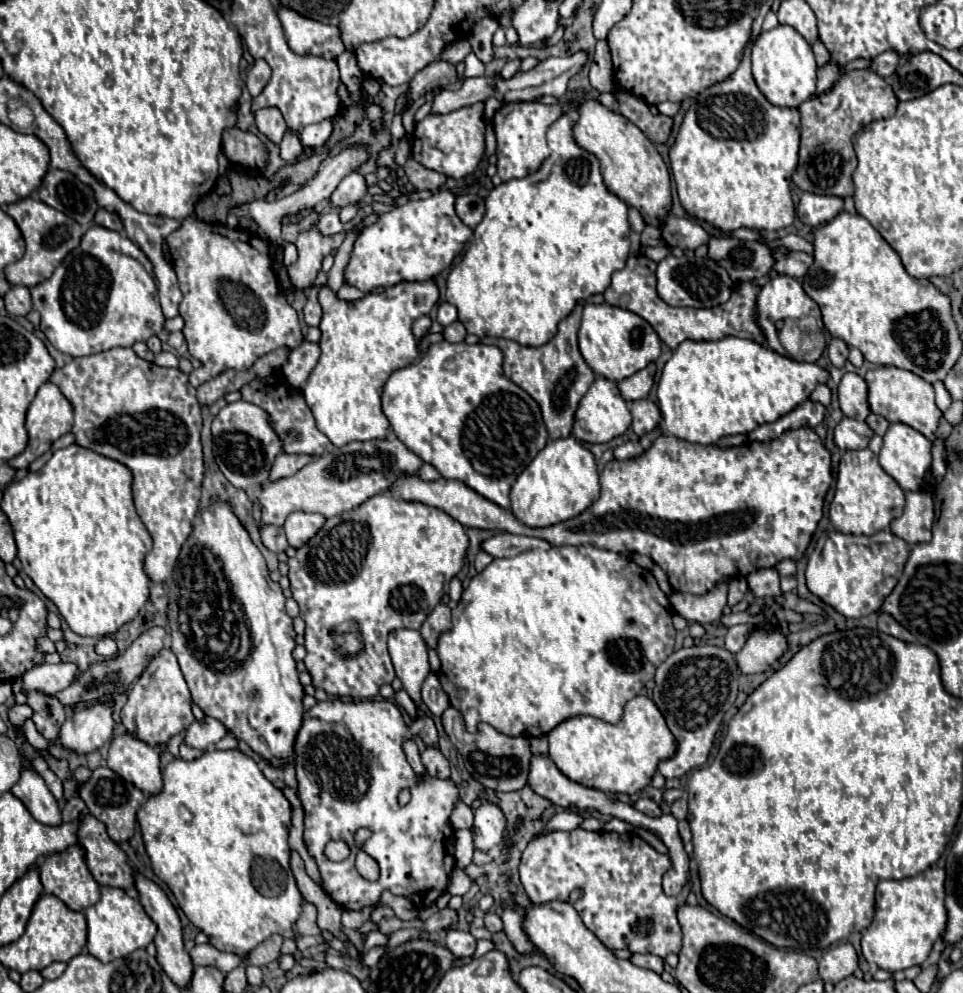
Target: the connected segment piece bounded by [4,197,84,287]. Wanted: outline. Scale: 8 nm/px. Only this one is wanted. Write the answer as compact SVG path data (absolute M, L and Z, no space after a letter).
M26 197L26 199L20 199L16 203L10 203L8 205L8 215L16 221L18 229L22 231L22 237L26 241L26 253L22 259L10 263L4 273L6 273L6 279L10 285L24 285L24 287L34 287L38 283L44 283L56 269L56 265L62 263L62 259L78 247L84 231L82 227L66 217L64 213L44 205L40 199L34 199L34 197Z

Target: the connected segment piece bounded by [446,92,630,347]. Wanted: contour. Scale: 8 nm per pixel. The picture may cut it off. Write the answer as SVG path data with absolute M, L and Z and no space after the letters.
M590 92L584 94L578 101L571 103L570 113L562 115L550 129L548 129L548 147L550 147L550 157L542 163L542 167L524 177L524 179L512 179L512 181L506 181L498 187L494 187L490 191L490 195L486 197L486 215L484 219L478 223L478 227L474 229L474 239L470 243L470 247L466 249L462 261L450 271L448 275L448 285L446 285L446 299L448 303L456 305L458 309L458 319L460 323L466 327L468 333L474 333L478 337L484 337L484 335L492 335L492 337L504 337L504 339L512 339L512 341L518 341L520 345L530 345L530 347L540 347L544 343L548 343L554 335L556 335L556 325L574 309L574 305L582 299L588 299L590 295L596 295L596 293L604 293L606 287L610 285L610 277L614 271L620 271L624 269L626 265L626 259L628 259L628 251L630 251L630 241L628 241L628 233L630 233L630 223L628 223L628 205L616 197L604 183L604 177L602 177L602 171L600 171L600 161L596 159L596 155L592 155L590 151L582 149L576 145L576 141L572 139L572 125L578 117L576 113L576 105L586 101L586 99L597 99L599 92Z

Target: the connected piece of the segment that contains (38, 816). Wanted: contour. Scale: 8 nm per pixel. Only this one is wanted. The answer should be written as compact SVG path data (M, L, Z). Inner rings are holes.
M24 767L18 783L14 783L14 787L10 791L28 807L28 811L34 815L36 821L40 821L44 825L62 823L58 803L56 803L54 795L50 793L50 789L46 787L44 779L36 771Z

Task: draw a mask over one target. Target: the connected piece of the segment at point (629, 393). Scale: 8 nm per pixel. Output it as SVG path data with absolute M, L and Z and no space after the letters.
M650 363L646 369L634 373L632 377L626 377L626 379L618 381L620 395L622 395L628 403L632 403L632 401L636 401L636 399L648 397L650 389L652 389L652 385L654 385L654 371L656 371L656 367L654 367L654 363Z

